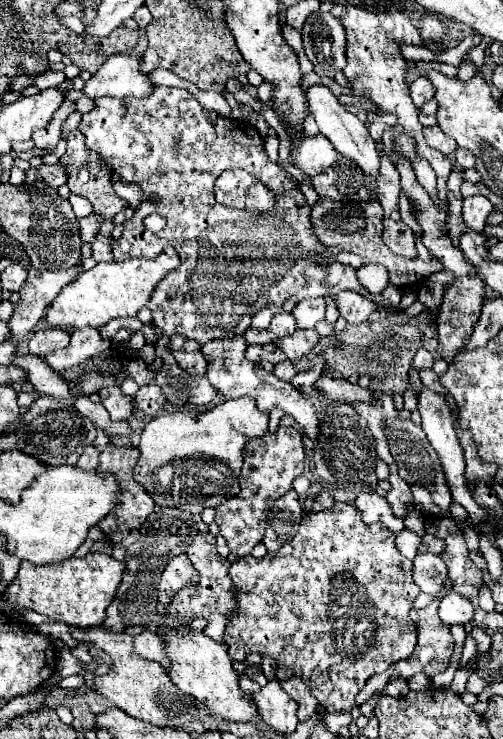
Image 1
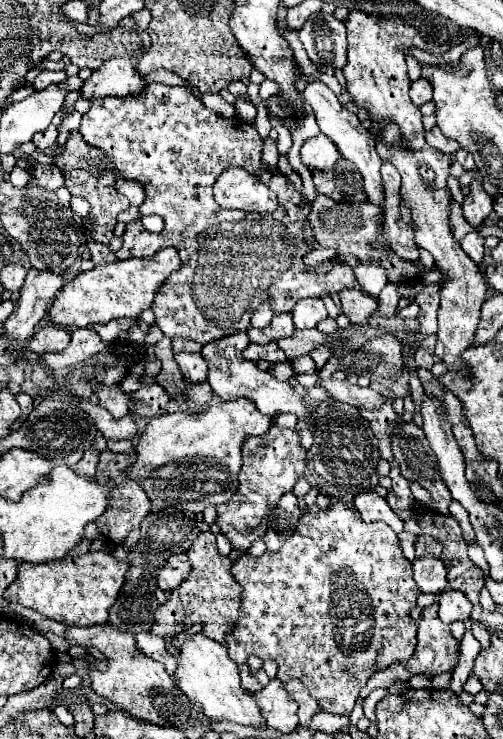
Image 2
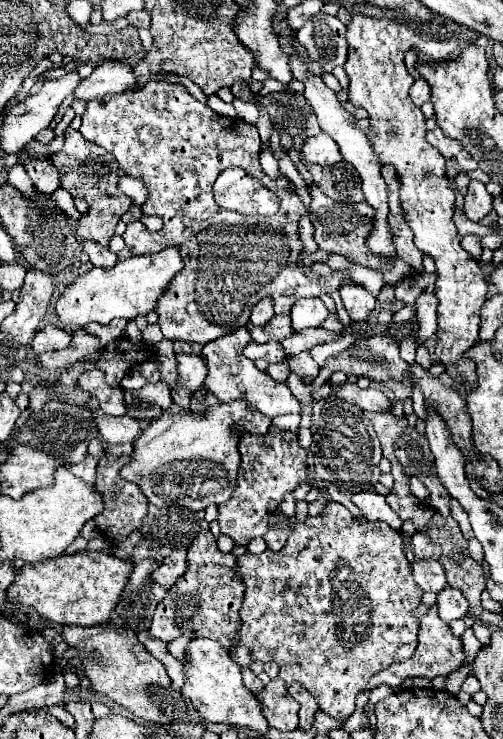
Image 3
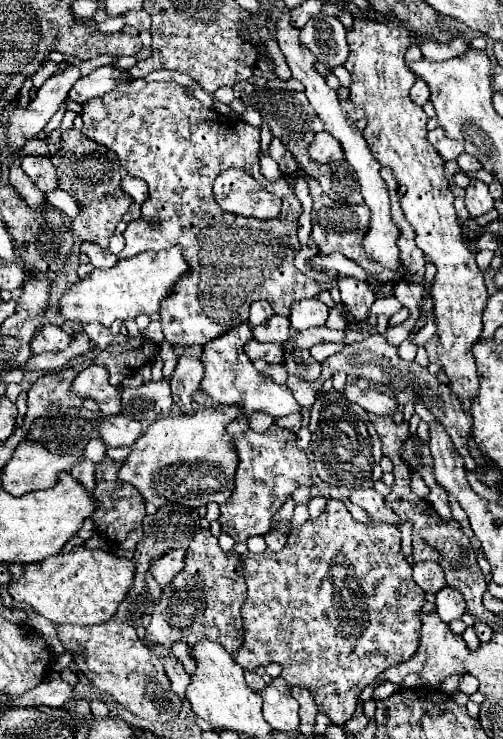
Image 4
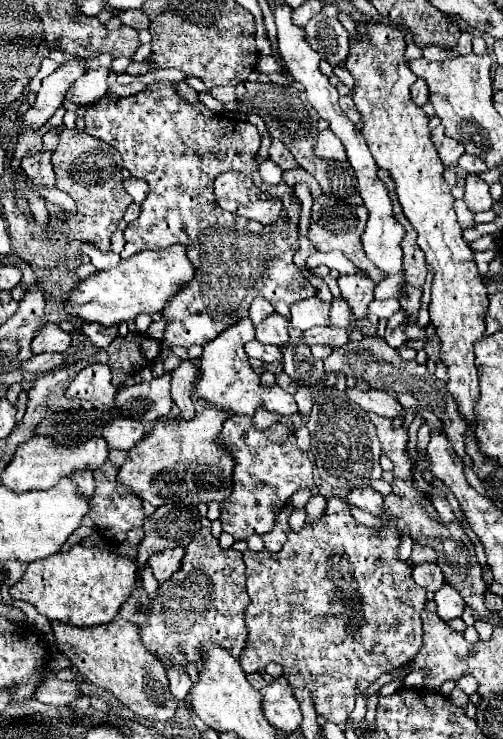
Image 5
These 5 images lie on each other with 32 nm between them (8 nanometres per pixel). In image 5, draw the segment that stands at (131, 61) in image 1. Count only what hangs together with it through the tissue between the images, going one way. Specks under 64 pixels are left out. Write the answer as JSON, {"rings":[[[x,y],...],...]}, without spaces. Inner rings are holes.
{"rings":[[[98,68],[98,70],[88,70],[82,78],[78,78],[72,88],[64,94],[68,102],[74,102],[76,106],[88,106],[96,100],[100,100],[106,90],[108,90],[108,82],[106,82],[108,70],[106,68]]]}

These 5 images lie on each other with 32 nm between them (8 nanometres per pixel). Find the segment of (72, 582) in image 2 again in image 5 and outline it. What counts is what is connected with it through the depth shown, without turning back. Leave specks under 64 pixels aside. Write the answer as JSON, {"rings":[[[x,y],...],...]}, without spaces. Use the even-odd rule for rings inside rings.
{"rings":[[[76,544],[68,552],[58,552],[44,560],[28,564],[24,576],[10,588],[10,596],[14,600],[24,600],[24,602],[36,606],[36,610],[40,614],[44,614],[48,620],[60,620],[60,622],[80,626],[80,628],[82,626],[98,626],[98,624],[108,624],[118,616],[122,604],[130,598],[132,590],[136,588],[136,572],[138,572],[136,560],[118,556],[114,552],[98,550],[98,546],[88,548],[88,546]]]}

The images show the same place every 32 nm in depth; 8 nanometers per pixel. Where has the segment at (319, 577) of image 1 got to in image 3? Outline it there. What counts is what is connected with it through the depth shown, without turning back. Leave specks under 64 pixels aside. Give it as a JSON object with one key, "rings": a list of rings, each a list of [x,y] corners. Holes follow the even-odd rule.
{"rings":[[[328,502],[326,508],[318,514],[318,516],[308,516],[306,522],[300,524],[300,532],[296,534],[296,530],[290,534],[290,538],[286,540],[286,546],[280,552],[272,552],[266,550],[262,554],[242,554],[238,558],[236,564],[236,572],[242,576],[244,584],[246,584],[246,596],[244,596],[244,604],[240,608],[240,618],[242,618],[242,628],[240,628],[240,642],[236,648],[232,648],[230,656],[232,660],[236,660],[236,664],[240,664],[242,668],[250,668],[252,662],[278,662],[280,664],[280,678],[286,684],[302,684],[318,702],[318,708],[322,712],[326,712],[328,716],[336,718],[336,720],[348,720],[354,712],[356,706],[356,696],[366,688],[368,680],[376,674],[382,672],[384,668],[396,664],[396,662],[404,662],[412,656],[412,652],[416,650],[416,638],[418,638],[418,630],[420,630],[420,622],[418,618],[412,614],[418,606],[420,606],[420,598],[424,592],[420,592],[418,584],[414,584],[412,580],[412,566],[404,556],[402,550],[402,538],[400,532],[396,532],[392,526],[384,524],[384,522],[360,522],[356,520],[348,508],[340,502]]]}

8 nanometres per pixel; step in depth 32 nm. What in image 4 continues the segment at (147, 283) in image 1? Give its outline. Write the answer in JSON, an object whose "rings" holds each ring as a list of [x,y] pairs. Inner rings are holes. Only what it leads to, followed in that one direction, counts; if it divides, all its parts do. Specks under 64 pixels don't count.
{"rings":[[[172,246],[168,250],[160,252],[142,252],[128,260],[120,260],[110,270],[94,270],[90,276],[78,280],[60,300],[60,312],[66,318],[66,322],[72,324],[86,324],[86,322],[100,322],[104,326],[110,326],[114,320],[130,320],[138,314],[154,314],[160,310],[162,300],[166,300],[176,286],[176,280],[182,276],[188,276],[190,266],[182,256],[182,250],[178,246]]]}

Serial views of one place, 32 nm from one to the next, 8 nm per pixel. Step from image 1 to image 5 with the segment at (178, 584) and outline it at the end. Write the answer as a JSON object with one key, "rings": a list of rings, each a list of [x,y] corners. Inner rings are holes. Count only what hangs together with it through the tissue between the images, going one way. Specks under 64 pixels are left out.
{"rings":[[[182,546],[152,554],[152,556],[148,558],[148,564],[152,566],[152,572],[154,572],[156,580],[158,580],[158,582],[168,580],[168,578],[180,568],[182,556],[184,556],[184,548],[182,548]]]}

